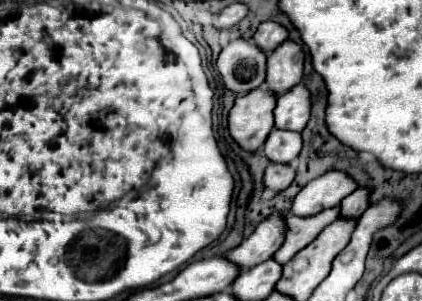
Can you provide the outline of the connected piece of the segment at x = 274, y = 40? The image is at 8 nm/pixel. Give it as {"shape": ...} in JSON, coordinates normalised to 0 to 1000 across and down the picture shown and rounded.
{"shape":[[[630,70],[611,90],[611,103],[602,110],[602,143],[611,150],[611,163],[621,163],[626,176],[640,176],[649,169],[659,150],[668,150],[668,136],[678,136],[678,116],[682,103],[649,76],[649,70]]]}

